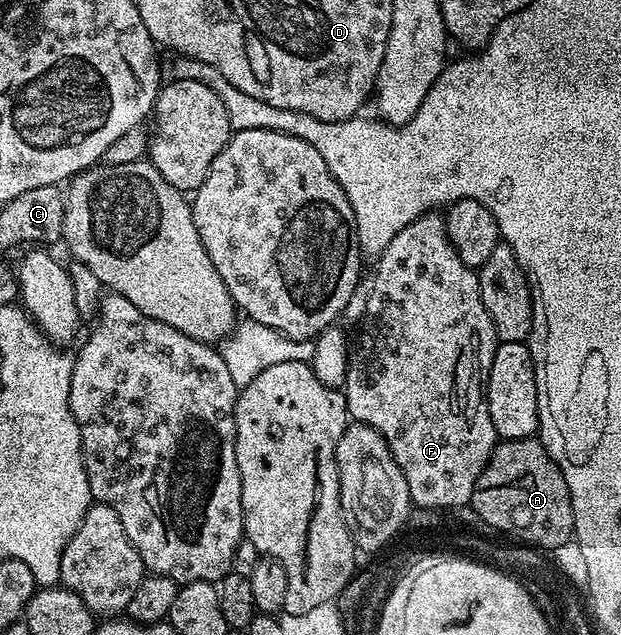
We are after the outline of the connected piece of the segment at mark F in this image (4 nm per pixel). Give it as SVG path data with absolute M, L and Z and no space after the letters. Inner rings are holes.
M431 211L422 214L404 231L384 247L384 251L376 259L378 265L374 269L374 281L370 285L370 298L366 304L366 315L360 322L362 334L358 342L353 342L352 352L347 363L347 375L344 384L346 395L347 414L357 424L372 427L388 443L404 479L408 483L411 502L422 509L458 509L461 505L471 504L474 488L479 475L490 461L490 454L494 451L496 434L494 424L490 418L490 412L486 406L486 377L494 362L494 350L496 348L496 334L494 324L484 307L484 299L480 295L480 283L477 272L471 266L465 265L460 255L452 247L452 243L446 237L446 218L441 212Z

